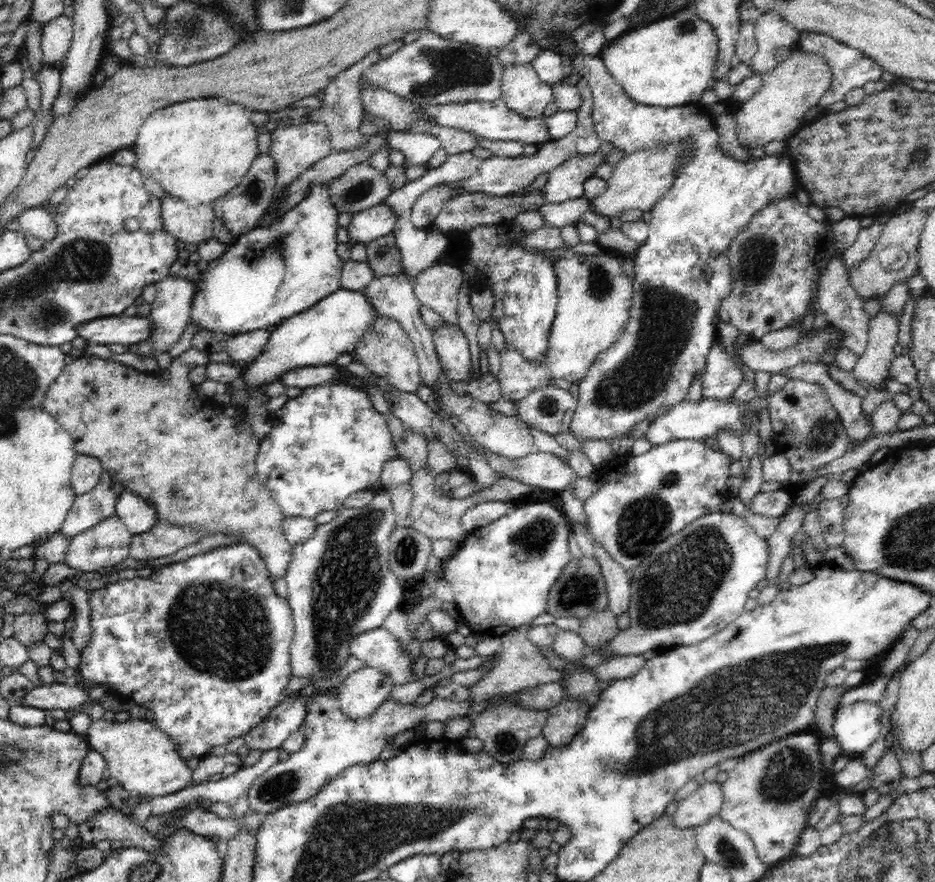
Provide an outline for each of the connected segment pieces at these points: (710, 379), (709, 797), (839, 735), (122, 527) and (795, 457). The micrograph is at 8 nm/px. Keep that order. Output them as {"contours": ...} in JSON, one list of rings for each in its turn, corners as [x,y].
{"contours":[[[[716,342],[706,358],[706,373],[702,380],[702,396],[710,399],[732,398],[744,378],[744,371],[736,367],[732,357],[720,342]]],[[[714,781],[700,785],[694,793],[680,798],[678,809],[673,815],[675,826],[689,829],[704,825],[719,815],[723,801],[721,784]]],[[[879,703],[840,704],[835,714],[834,739],[844,755],[861,754],[876,742],[882,730],[882,707]]],[[[118,515],[110,516],[98,524],[94,524],[92,528],[88,528],[86,532],[78,534],[69,540],[64,562],[78,572],[90,572],[111,568],[115,564],[120,564],[129,556],[129,546],[133,534],[128,527],[122,522]]],[[[790,379],[779,391],[769,398],[769,417],[774,435],[776,452],[788,456],[792,465],[790,486],[804,485],[804,480],[812,476],[814,470],[830,464],[832,460],[844,456],[849,450],[848,434],[840,422],[840,415],[830,402],[828,393],[819,385]]]]}

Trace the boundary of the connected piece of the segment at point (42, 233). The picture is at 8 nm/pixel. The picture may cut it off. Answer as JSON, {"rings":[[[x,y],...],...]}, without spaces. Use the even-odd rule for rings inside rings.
{"rings":[[[40,206],[21,212],[16,219],[19,222],[21,233],[48,242],[58,234],[58,225],[56,225],[54,218],[55,216],[52,216],[48,209]]]}

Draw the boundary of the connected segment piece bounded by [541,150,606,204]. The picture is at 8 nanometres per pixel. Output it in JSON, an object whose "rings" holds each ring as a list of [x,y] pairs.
{"rings":[[[599,150],[594,154],[578,154],[560,163],[549,172],[546,184],[541,190],[543,199],[548,204],[566,202],[583,195],[584,182],[594,176],[598,165],[606,159]]]}

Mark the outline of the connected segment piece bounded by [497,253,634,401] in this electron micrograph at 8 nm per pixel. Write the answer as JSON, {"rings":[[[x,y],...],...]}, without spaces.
{"rings":[[[614,254],[575,255],[573,258],[558,258],[555,260],[554,274],[557,276],[557,312],[551,329],[548,351],[542,363],[524,361],[522,354],[507,346],[506,351],[499,353],[501,372],[497,382],[504,400],[522,400],[529,392],[542,385],[552,385],[556,379],[564,379],[569,383],[578,383],[588,373],[594,360],[601,352],[606,351],[617,342],[628,325],[633,304],[632,279],[624,273],[620,266],[620,258]]]}

